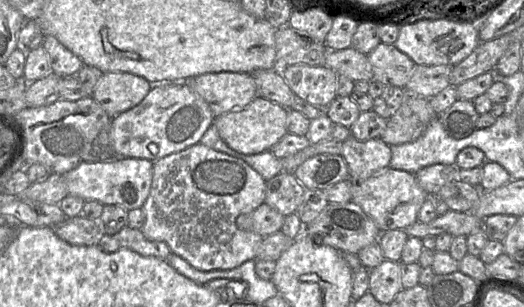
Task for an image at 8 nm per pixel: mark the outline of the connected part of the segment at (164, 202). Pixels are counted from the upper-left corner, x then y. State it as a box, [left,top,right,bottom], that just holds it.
[141,143,267,271]

